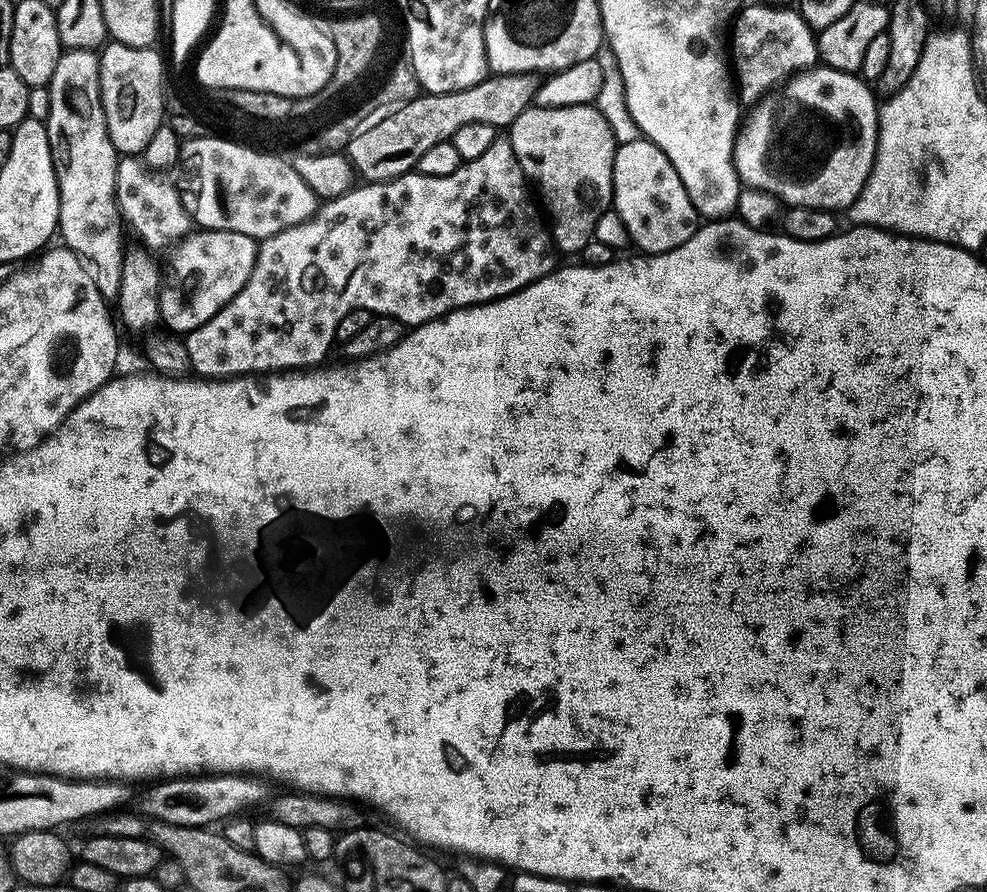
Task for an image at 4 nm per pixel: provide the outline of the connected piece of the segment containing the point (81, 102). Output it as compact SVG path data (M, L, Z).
M70 48L61 51L60 57L58 58L58 66L54 66L54 74L51 80L48 81L46 87L50 94L50 114L46 121L48 126L48 145L50 146L50 154L52 155L52 165L56 171L56 185L60 191L60 223L58 225L58 232L61 237L64 235L63 243L71 248L81 260L90 265L90 271L96 278L98 290L103 294L105 301L112 302L120 295L122 266L126 259L126 253L124 253L124 236L120 233L120 228L122 229L122 217L120 215L120 209L116 207L116 161L118 159L118 153L110 142L110 134L106 126L106 114L104 113L102 98L100 97L99 55L91 48Z

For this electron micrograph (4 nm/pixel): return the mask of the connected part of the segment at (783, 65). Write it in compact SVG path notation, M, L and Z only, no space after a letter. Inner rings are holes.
M752 4L746 8L735 17L730 32L730 64L734 69L739 99L745 105L762 99L775 84L783 85L797 73L806 72L818 64L816 36L799 11L775 8L772 4Z

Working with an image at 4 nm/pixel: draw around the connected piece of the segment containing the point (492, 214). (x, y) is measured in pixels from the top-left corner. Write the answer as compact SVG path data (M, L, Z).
M497 138L490 150L482 154L482 158L463 161L460 168L454 170L454 174L446 174L446 178L424 176L421 172L413 170L405 176L395 176L392 180L364 182L361 185L361 188L360 185L354 186L337 200L327 201L311 220L295 224L293 228L287 228L266 240L259 241L256 266L246 286L242 286L242 290L238 290L238 294L234 294L234 298L230 298L230 302L226 302L226 306L222 306L222 310L214 314L214 318L210 318L183 337L186 354L190 354L192 372L197 377L235 378L249 374L284 374L289 370L308 370L321 363L319 360L327 354L328 347L336 340L338 322L342 322L342 318L352 308L365 308L377 316L392 316L405 326L419 326L431 320L438 320L447 312L469 308L471 304L490 304L493 300L509 296L511 292L517 292L518 289L525 288L526 285L553 271L552 233L545 217L540 217L540 212L528 193L529 185L526 183L523 168L519 165L519 159L515 156L508 138Z

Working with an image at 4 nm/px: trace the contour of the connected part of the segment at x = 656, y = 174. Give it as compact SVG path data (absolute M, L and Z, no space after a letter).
M647 138L620 144L613 158L611 207L622 218L628 239L644 254L669 252L682 246L695 234L698 213L690 194L670 158Z

